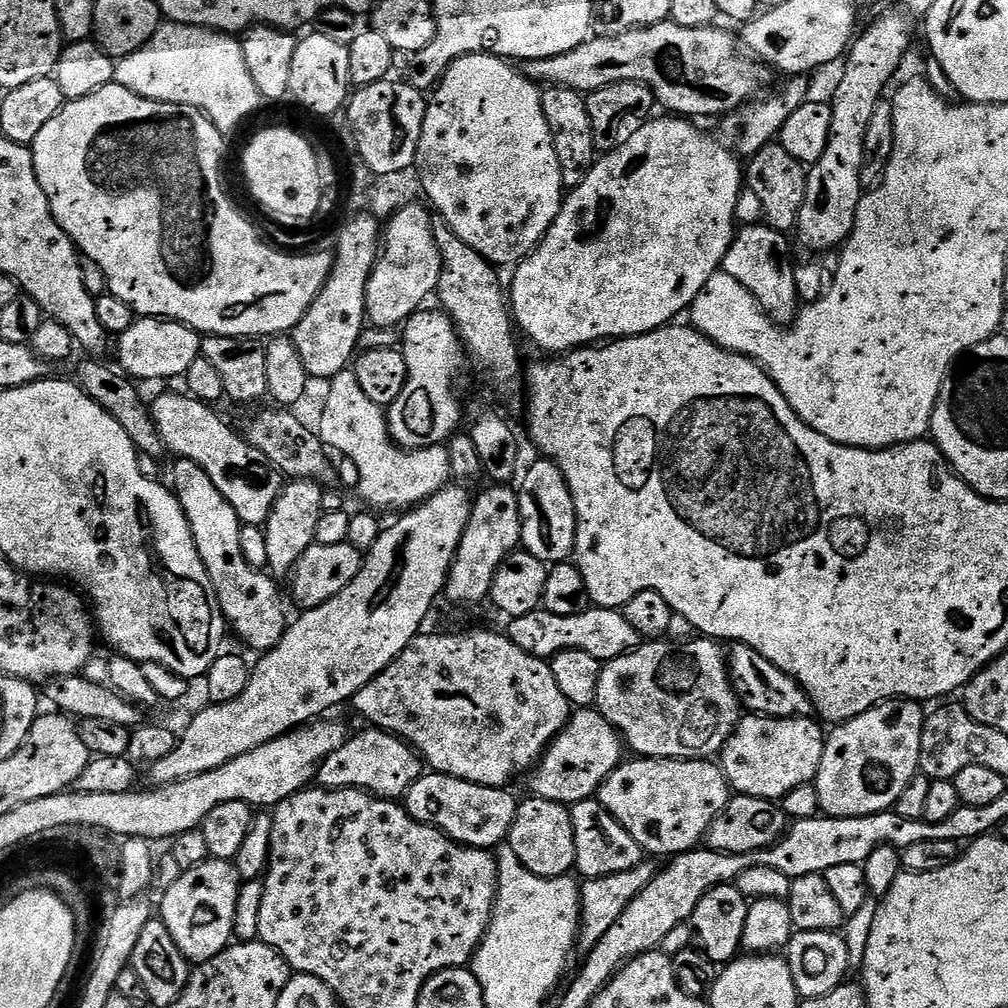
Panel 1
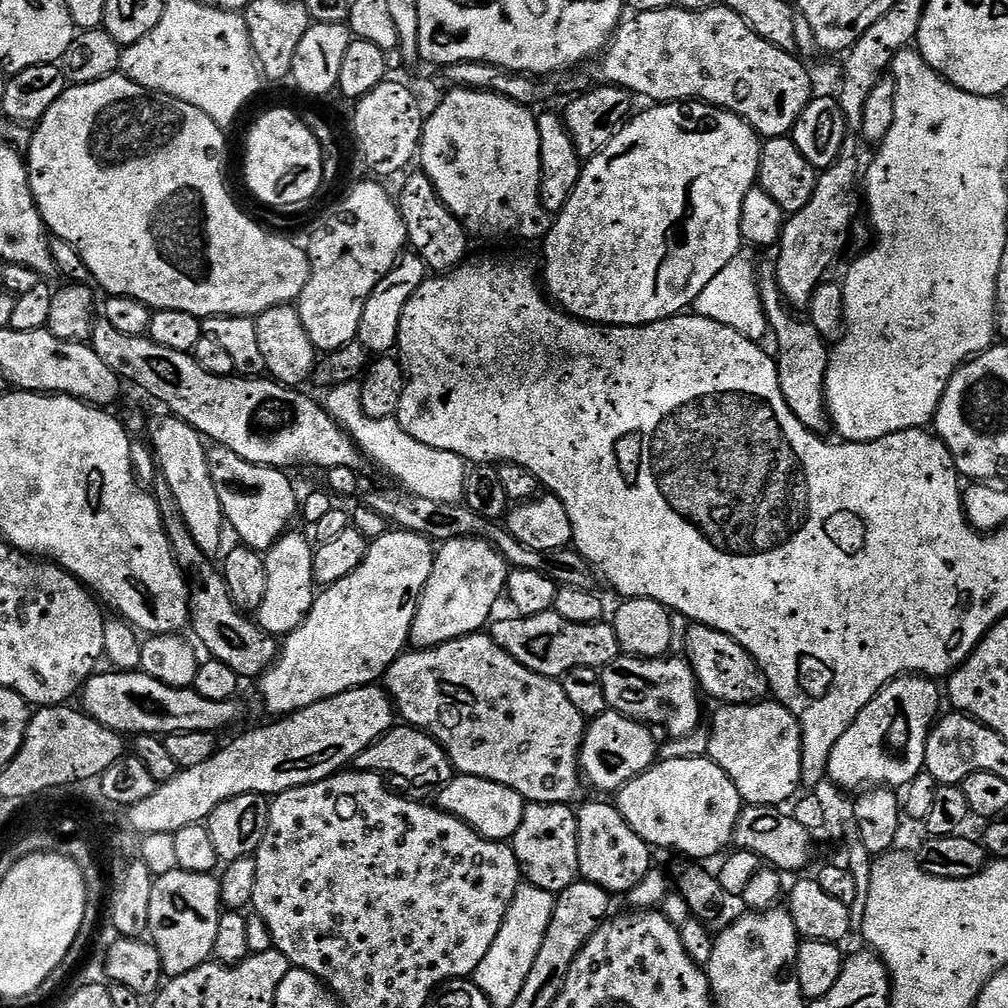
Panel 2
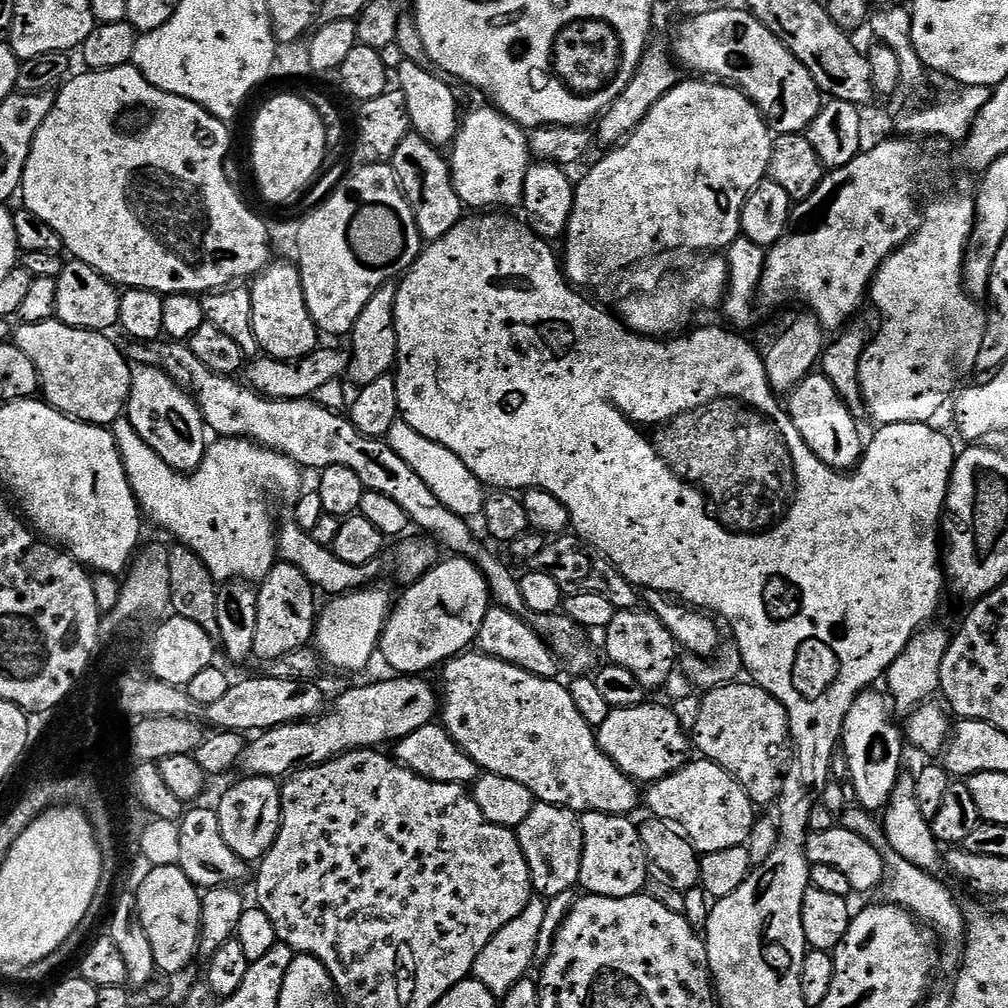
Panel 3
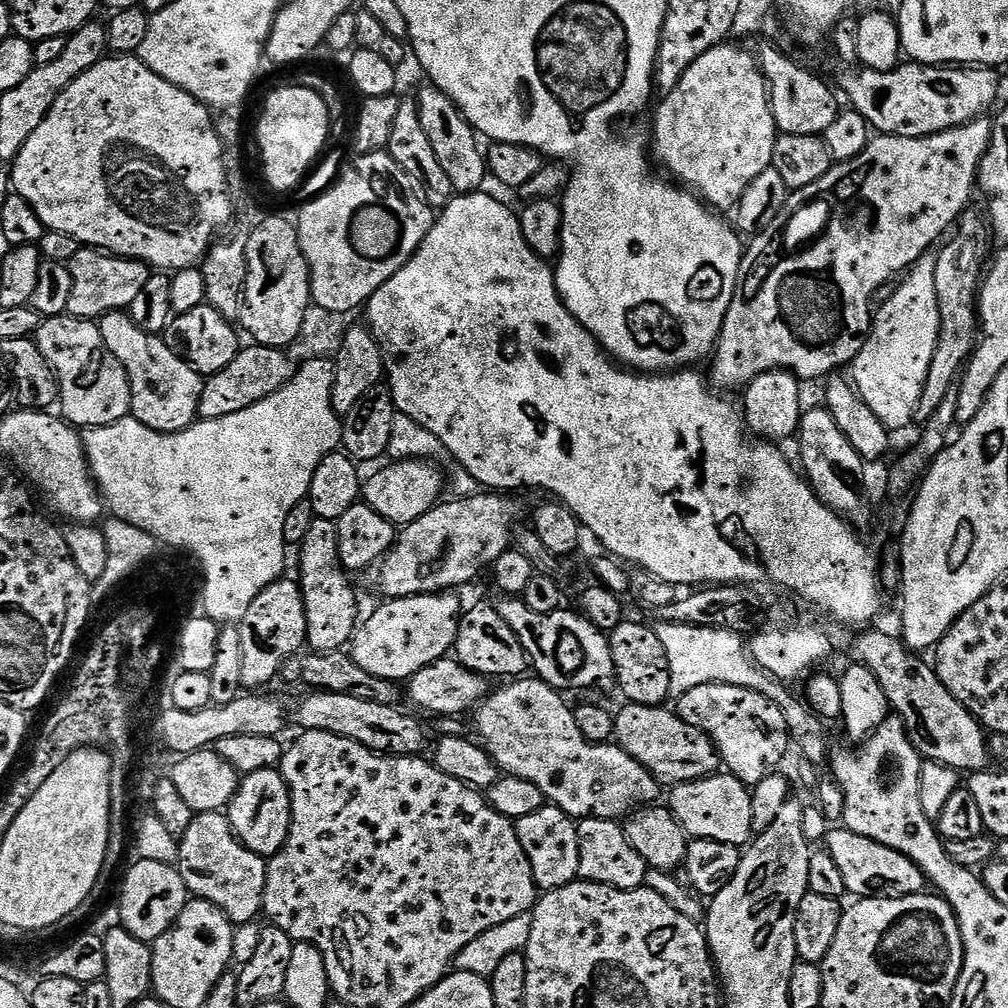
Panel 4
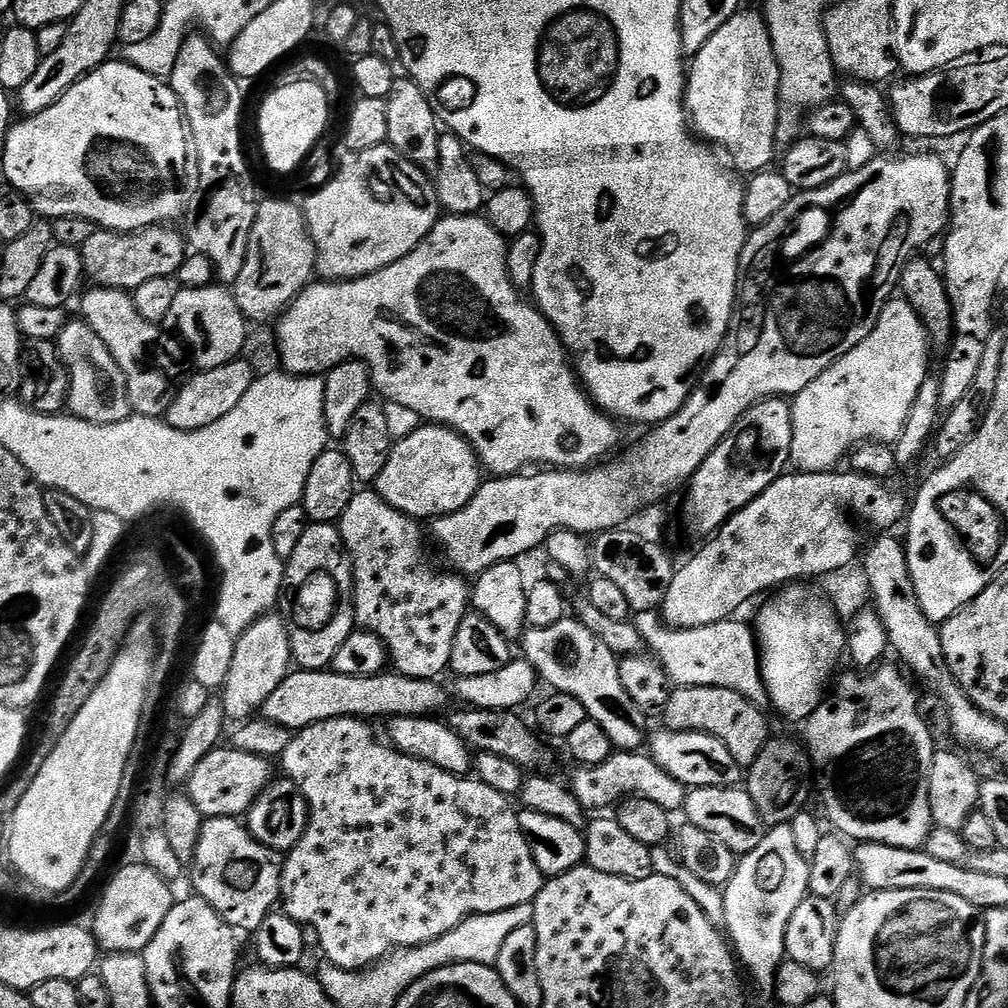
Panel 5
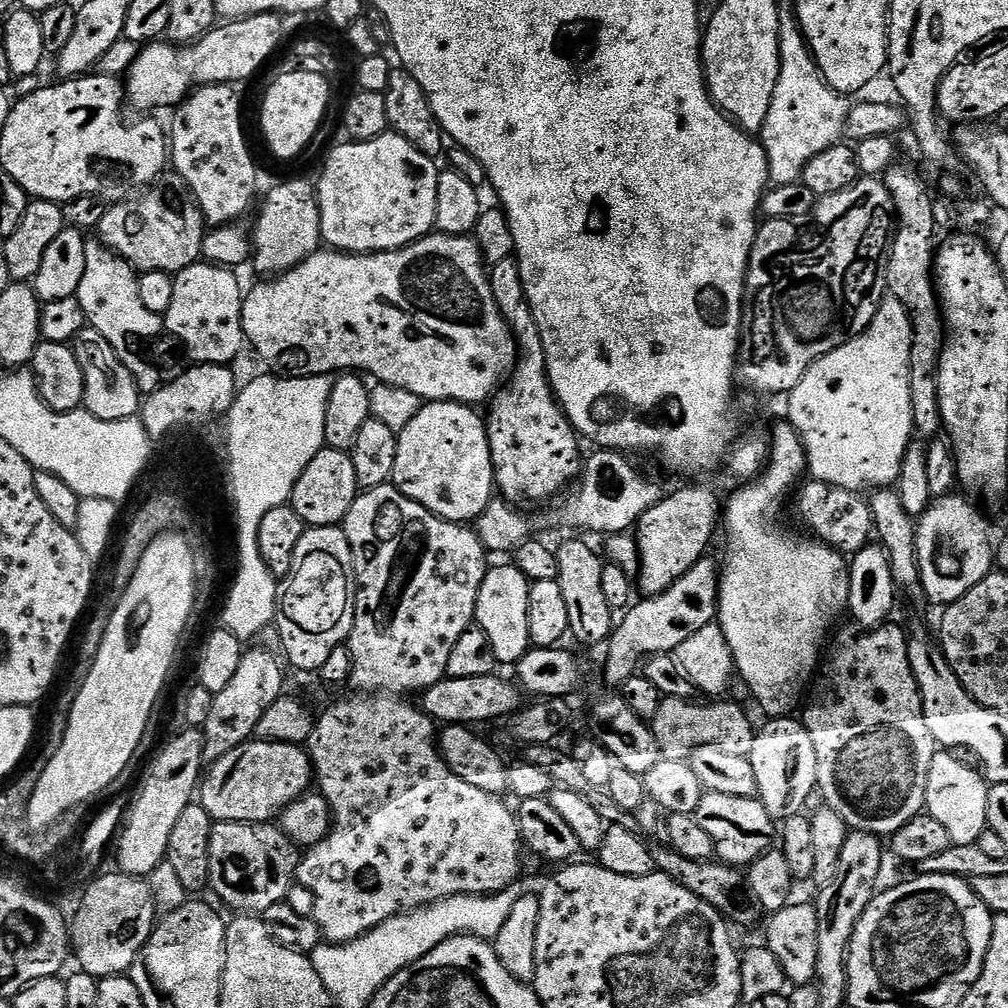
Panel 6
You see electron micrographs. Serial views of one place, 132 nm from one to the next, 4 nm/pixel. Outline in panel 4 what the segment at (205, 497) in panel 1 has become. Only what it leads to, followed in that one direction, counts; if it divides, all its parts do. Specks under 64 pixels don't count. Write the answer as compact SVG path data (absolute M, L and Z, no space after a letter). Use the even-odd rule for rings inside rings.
M127 311L101 316L98 323L102 342L106 342L110 354L122 362L128 375L132 391L131 415L142 422L142 426L159 432L181 432L196 423L204 380L169 346L167 339L142 330Z

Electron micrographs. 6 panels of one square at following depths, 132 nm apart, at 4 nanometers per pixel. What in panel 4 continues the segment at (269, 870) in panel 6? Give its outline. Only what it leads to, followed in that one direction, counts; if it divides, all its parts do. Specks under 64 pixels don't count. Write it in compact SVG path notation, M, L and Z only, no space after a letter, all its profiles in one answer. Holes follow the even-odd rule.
M197 812L186 834L179 837L178 867L189 893L201 900L209 900L228 915L233 925L248 924L264 907L268 860L254 854L232 833L227 815L219 812Z

